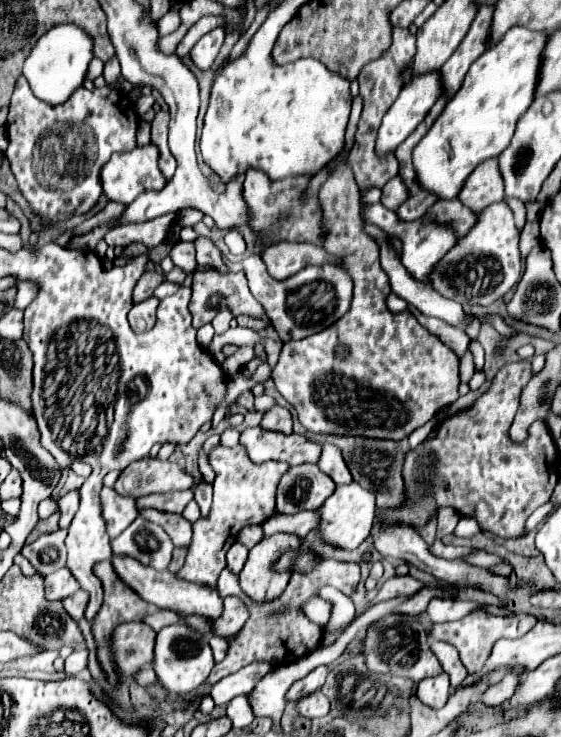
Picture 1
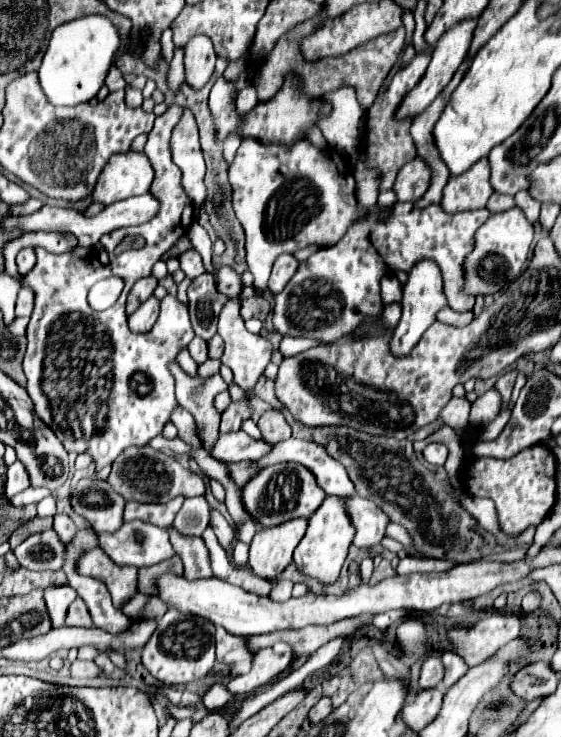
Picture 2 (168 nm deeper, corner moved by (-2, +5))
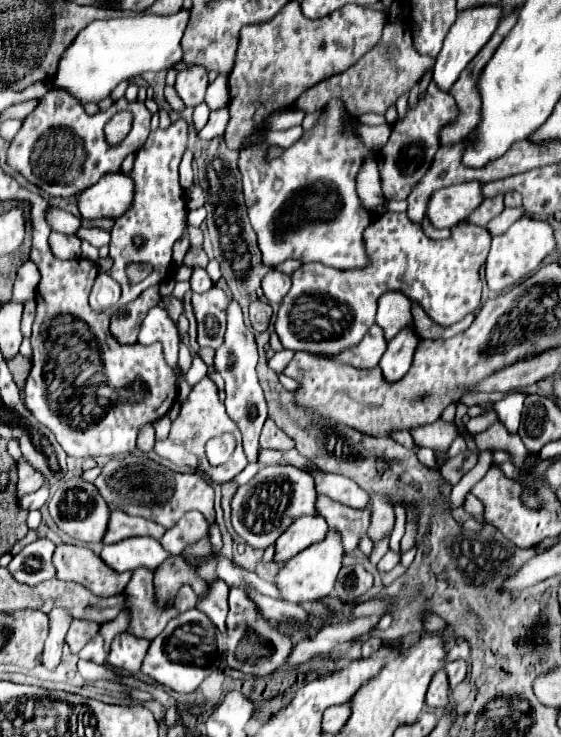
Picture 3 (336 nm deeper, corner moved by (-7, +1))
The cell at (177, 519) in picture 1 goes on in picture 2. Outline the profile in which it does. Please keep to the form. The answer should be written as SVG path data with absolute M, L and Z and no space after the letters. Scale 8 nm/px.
M167 527L167 531L169 531L175 553L183 559L185 577L189 577L189 579L211 577L213 573L209 567L209 553L207 553L207 547L203 545L201 537L183 535L175 527Z

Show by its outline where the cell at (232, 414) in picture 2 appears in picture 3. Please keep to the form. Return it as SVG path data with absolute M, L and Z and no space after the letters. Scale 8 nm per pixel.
M236 301L230 303L228 307L228 329L222 347L214 355L214 369L222 375L224 379L224 391L226 391L226 413L230 419L238 425L244 441L244 453L250 463L258 461L258 437L260 429L266 421L266 401L260 389L260 383L256 379L256 363L258 363L258 351L256 351L256 341L254 333L244 325L242 321L242 311Z

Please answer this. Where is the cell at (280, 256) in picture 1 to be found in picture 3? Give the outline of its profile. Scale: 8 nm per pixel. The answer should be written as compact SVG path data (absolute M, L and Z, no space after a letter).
M268 271L266 277L262 279L262 291L268 303L280 303L290 289L290 275L280 273L280 271Z

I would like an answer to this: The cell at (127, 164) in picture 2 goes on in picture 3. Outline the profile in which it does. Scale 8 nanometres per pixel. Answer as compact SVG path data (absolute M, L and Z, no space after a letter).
M120 171L104 175L96 185L84 189L78 195L78 211L82 219L98 219L98 217L120 217L132 203L134 197L134 181L130 175Z

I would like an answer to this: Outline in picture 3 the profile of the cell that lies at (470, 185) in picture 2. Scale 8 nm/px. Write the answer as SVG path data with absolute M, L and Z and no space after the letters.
M470 181L452 185L448 189L440 189L440 193L432 193L432 201L428 201L426 217L434 227L452 227L464 217L468 217L480 203L482 183Z

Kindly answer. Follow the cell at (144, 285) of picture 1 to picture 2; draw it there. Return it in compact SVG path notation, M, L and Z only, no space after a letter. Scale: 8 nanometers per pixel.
M153 275L139 279L127 297L127 313L133 313L143 301L147 301L153 295L155 287L157 287L157 279Z

